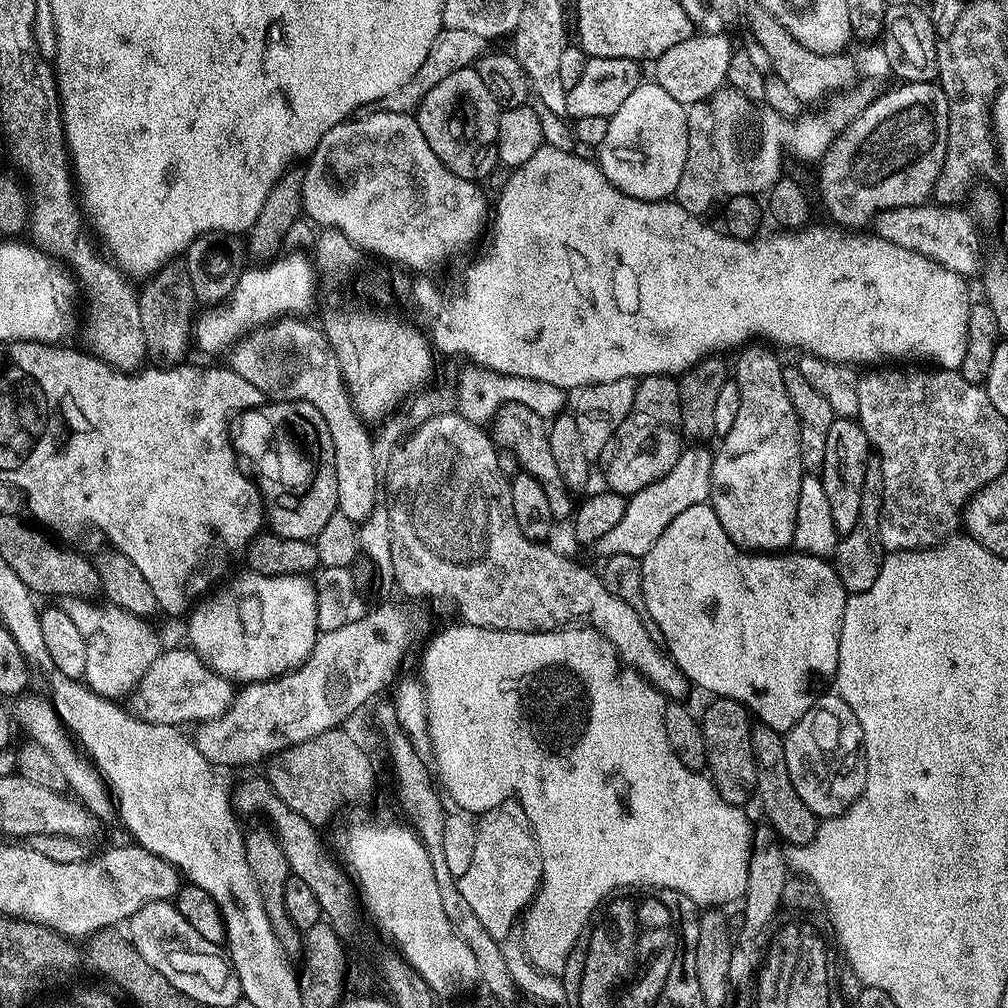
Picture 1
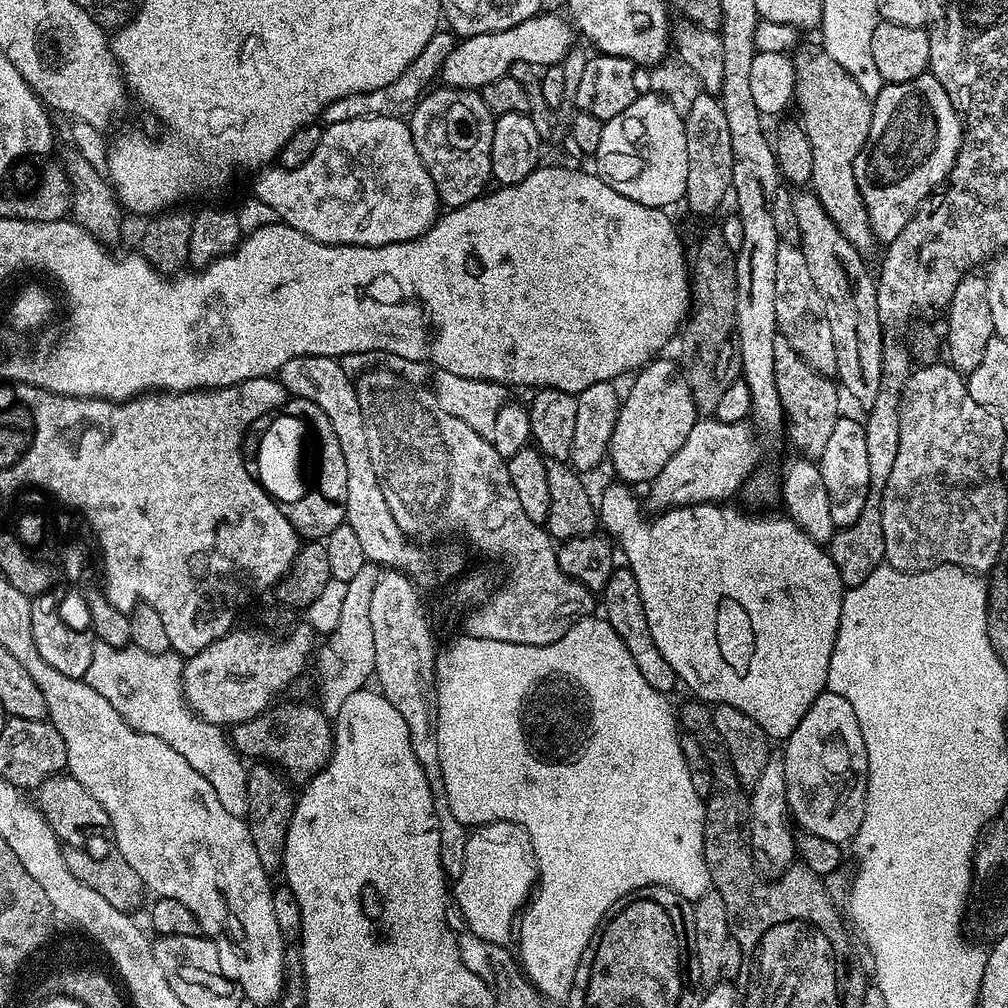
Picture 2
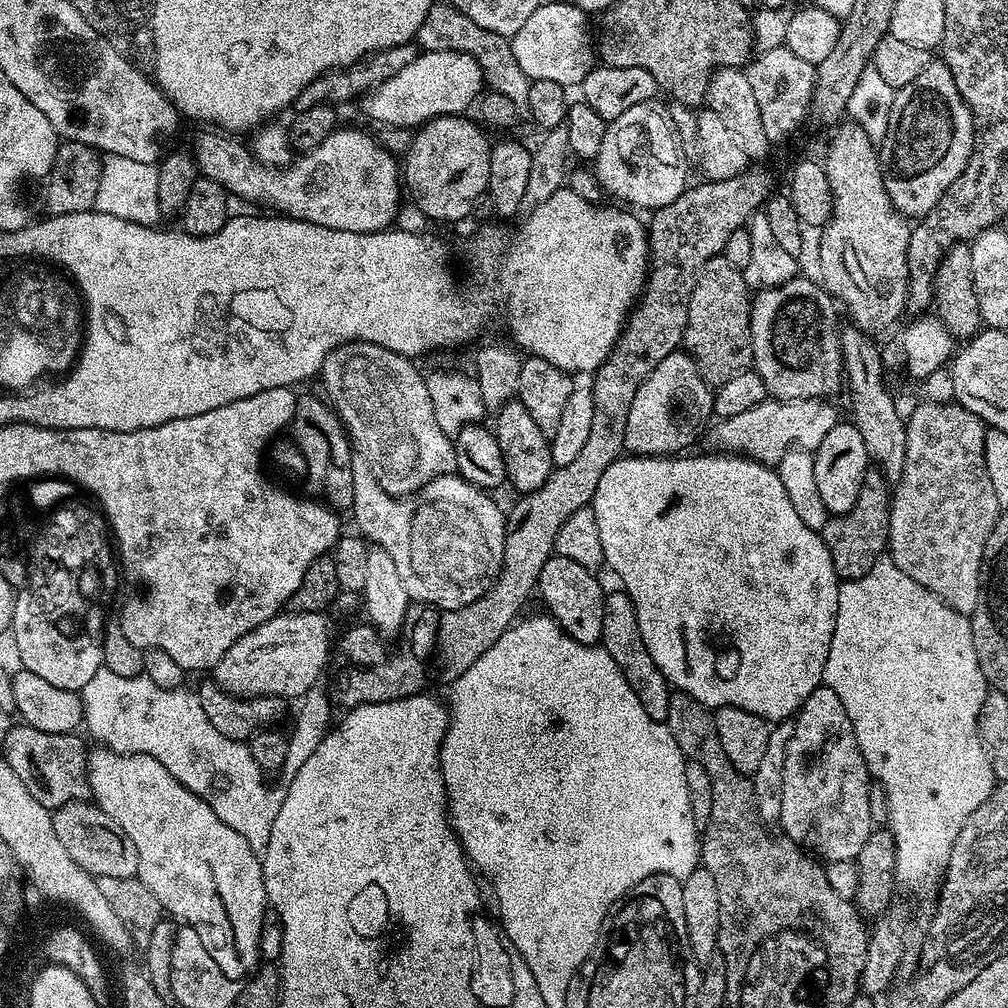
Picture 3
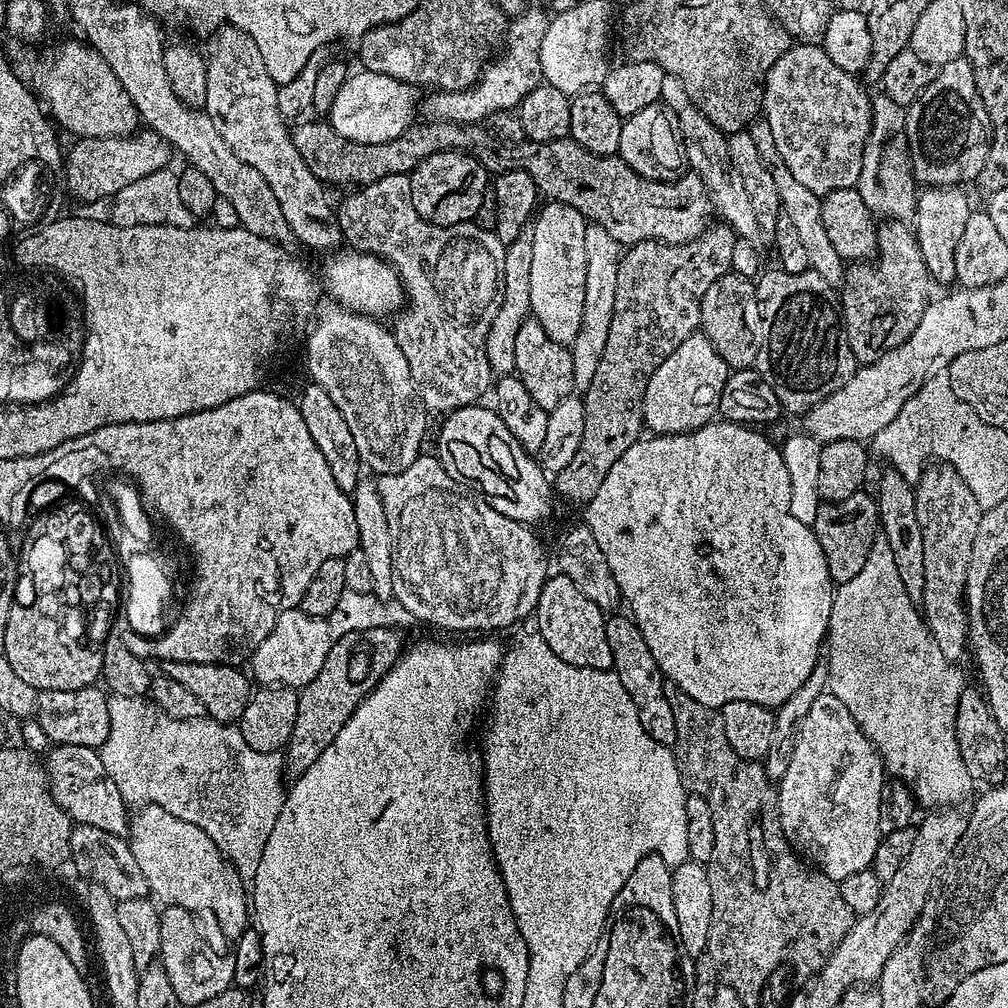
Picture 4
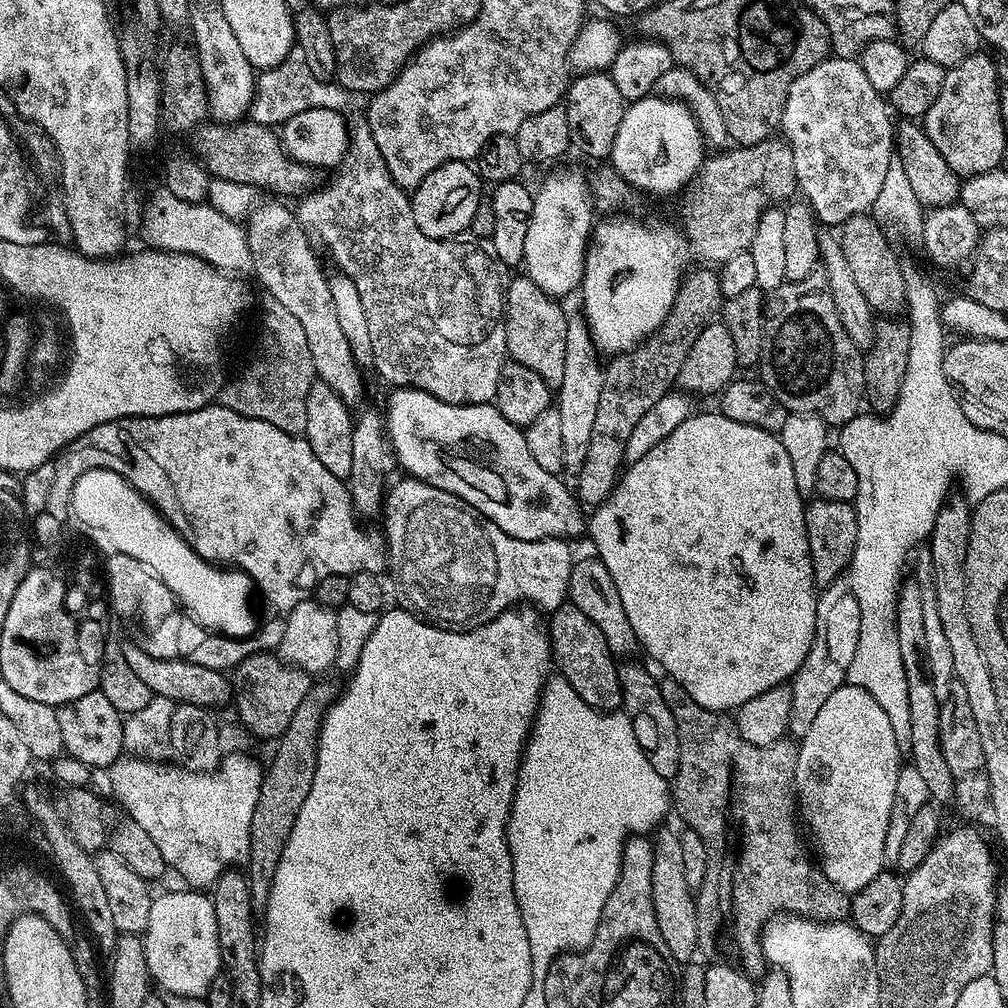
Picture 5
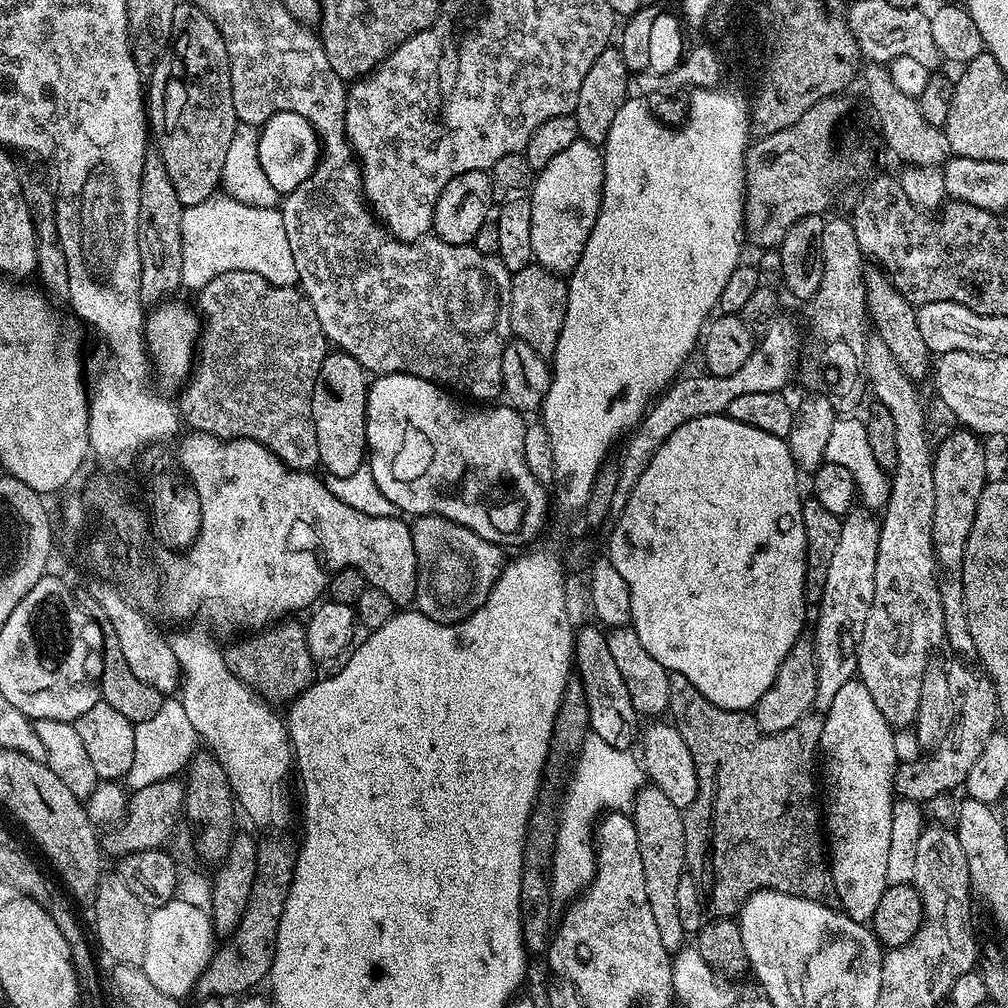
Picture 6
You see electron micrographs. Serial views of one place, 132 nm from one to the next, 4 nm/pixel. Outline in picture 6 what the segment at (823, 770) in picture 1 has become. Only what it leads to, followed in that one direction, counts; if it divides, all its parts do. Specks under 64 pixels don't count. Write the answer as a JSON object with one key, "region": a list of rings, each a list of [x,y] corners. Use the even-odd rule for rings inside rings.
{"region":[[[858,678],[846,682],[828,711],[823,713],[819,751],[822,753],[822,776],[828,779],[828,814],[826,810],[826,844],[830,849],[830,867],[835,899],[839,907],[854,922],[867,925],[878,902],[888,888],[886,861],[890,854],[890,822],[896,787],[896,736],[893,725],[878,710],[870,690]]]}

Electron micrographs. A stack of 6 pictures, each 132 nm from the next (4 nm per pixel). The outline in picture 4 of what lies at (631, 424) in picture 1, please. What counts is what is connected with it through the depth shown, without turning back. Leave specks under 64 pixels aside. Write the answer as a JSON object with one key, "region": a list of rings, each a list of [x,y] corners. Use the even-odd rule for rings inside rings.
{"region":[[[698,330],[658,370],[654,370],[642,398],[644,427],[657,436],[677,436],[698,430],[717,419],[722,398],[722,386],[730,369],[728,363],[714,350],[714,342]]]}

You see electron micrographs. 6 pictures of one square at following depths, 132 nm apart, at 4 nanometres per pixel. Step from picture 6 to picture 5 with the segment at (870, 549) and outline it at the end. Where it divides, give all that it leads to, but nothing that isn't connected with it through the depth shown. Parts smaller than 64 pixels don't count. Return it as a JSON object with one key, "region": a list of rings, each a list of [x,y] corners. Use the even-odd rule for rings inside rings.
{"region":[[[837,582],[823,589],[816,598],[816,629],[814,642],[810,646],[810,654],[802,662],[802,666],[792,677],[790,687],[790,722],[789,733],[799,738],[810,730],[810,722],[822,711],[826,698],[834,694],[848,678],[850,662],[854,662],[854,650],[858,650],[858,634],[862,630],[862,618],[858,610],[858,598],[854,598],[851,587],[847,583]]]}

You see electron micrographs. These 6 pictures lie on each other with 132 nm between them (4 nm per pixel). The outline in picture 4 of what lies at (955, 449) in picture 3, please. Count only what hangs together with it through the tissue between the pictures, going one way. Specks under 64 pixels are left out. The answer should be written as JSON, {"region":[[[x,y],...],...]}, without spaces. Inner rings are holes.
{"region":[[[950,466],[940,468],[925,467],[919,480],[915,481],[916,513],[918,514],[918,526],[922,526],[922,559],[926,562],[926,590],[924,591],[924,603],[922,615],[928,629],[932,631],[932,637],[938,642],[938,648],[946,659],[960,662],[964,652],[969,651],[968,643],[968,610],[964,599],[964,587],[966,586],[966,574],[970,562],[970,550],[974,546],[974,534],[978,534],[978,522],[981,509],[974,498],[974,494],[966,486],[966,482]]]}

